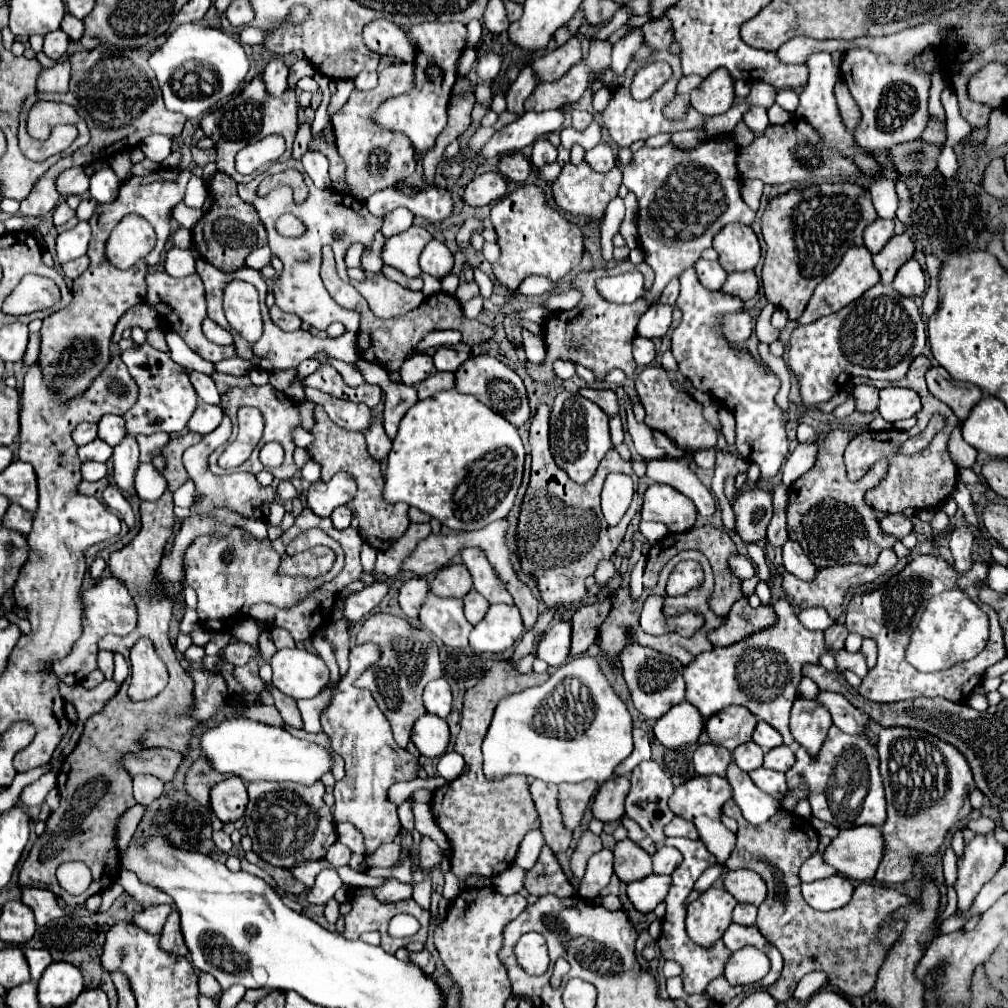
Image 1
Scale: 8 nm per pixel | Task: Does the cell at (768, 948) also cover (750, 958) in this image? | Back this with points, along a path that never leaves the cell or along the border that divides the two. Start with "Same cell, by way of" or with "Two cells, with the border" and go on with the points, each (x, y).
Two cells, with the border (734, 951), (751, 947), (763, 951), (767, 955), (767, 958), (770, 958), (771, 967), (769, 973), (761, 980), (759, 984)

